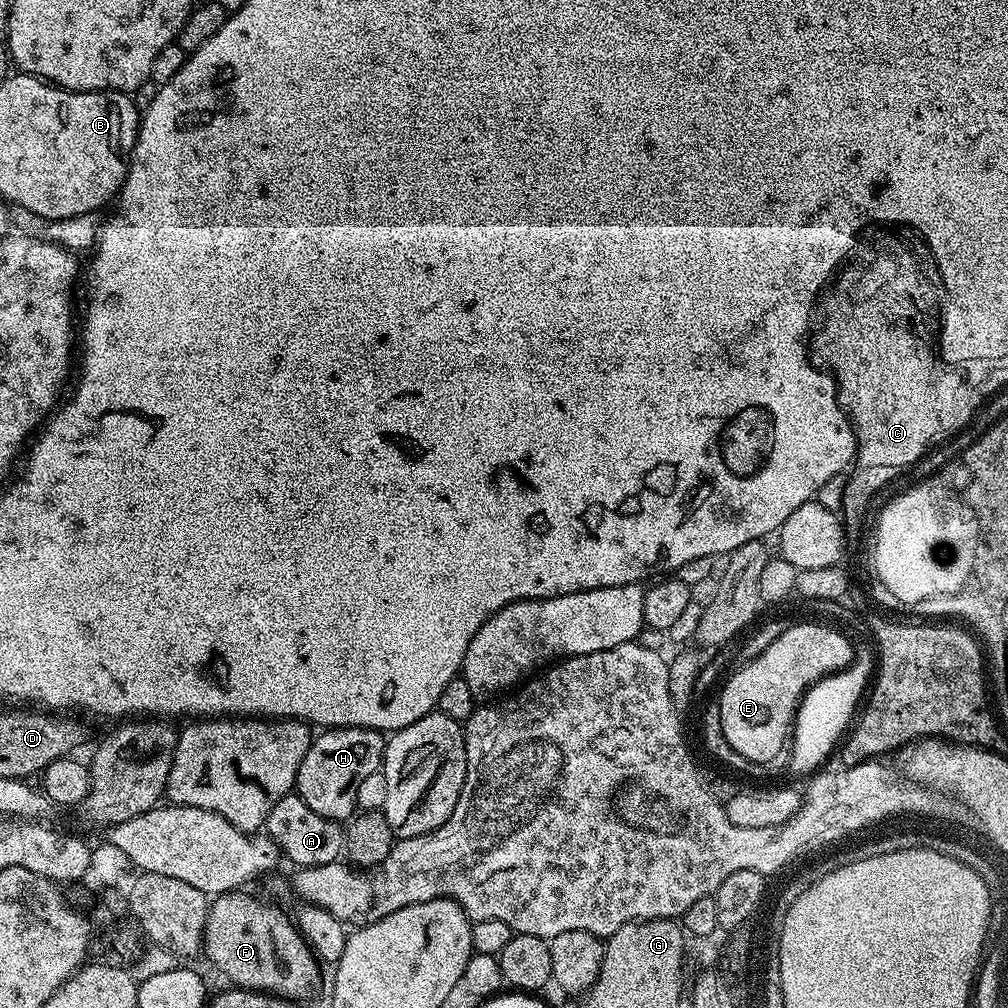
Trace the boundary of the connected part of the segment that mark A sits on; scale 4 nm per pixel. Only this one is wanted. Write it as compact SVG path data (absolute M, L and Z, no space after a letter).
M295 794L283 796L274 802L274 810L270 810L264 828L280 848L283 859L289 860L296 868L337 863L346 848L346 832L341 821L314 814L314 810L310 810L310 806L306 806L306 802L302 802L302 798Z

